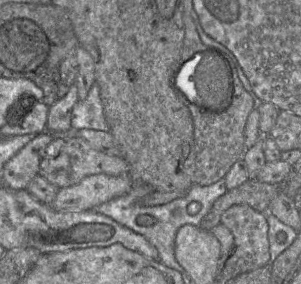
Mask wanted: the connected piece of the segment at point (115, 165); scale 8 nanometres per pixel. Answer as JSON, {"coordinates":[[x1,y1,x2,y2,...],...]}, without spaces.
{"coordinates":[[70,137,56,157,41,159,38,175,58,188,66,188,90,175,125,173,129,167,123,158,99,152,80,137]]}

